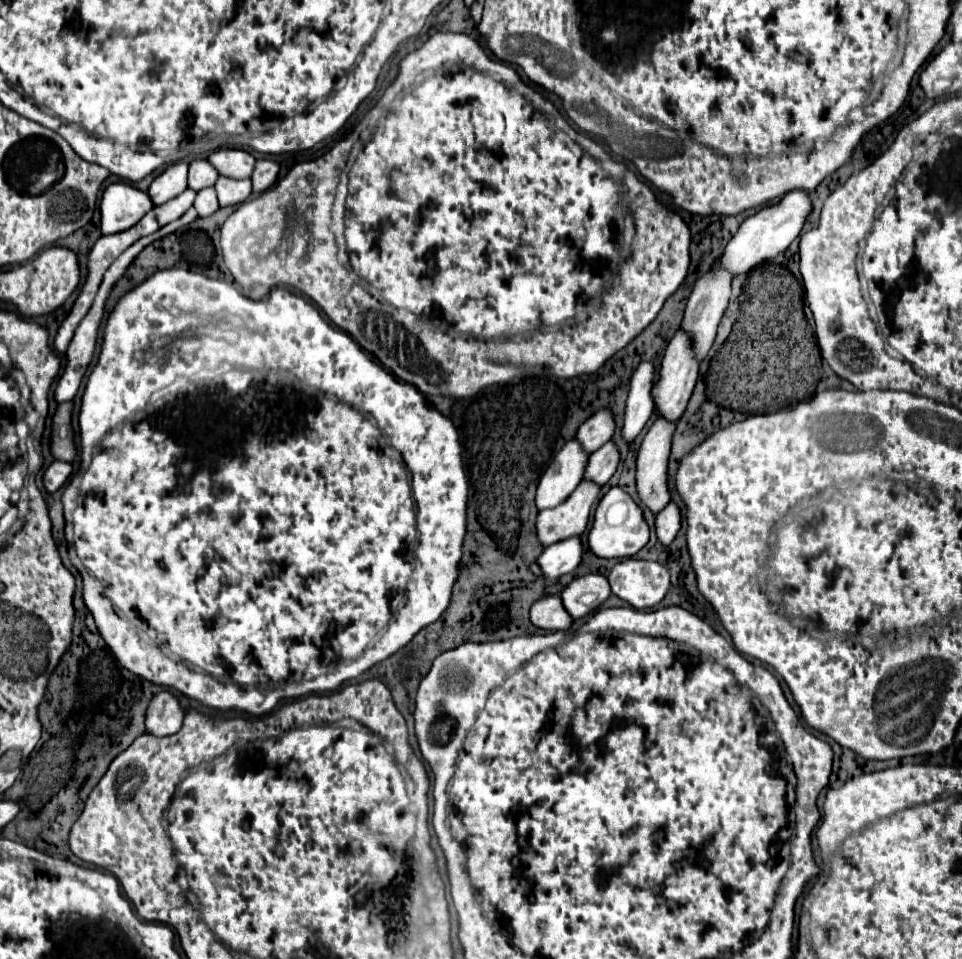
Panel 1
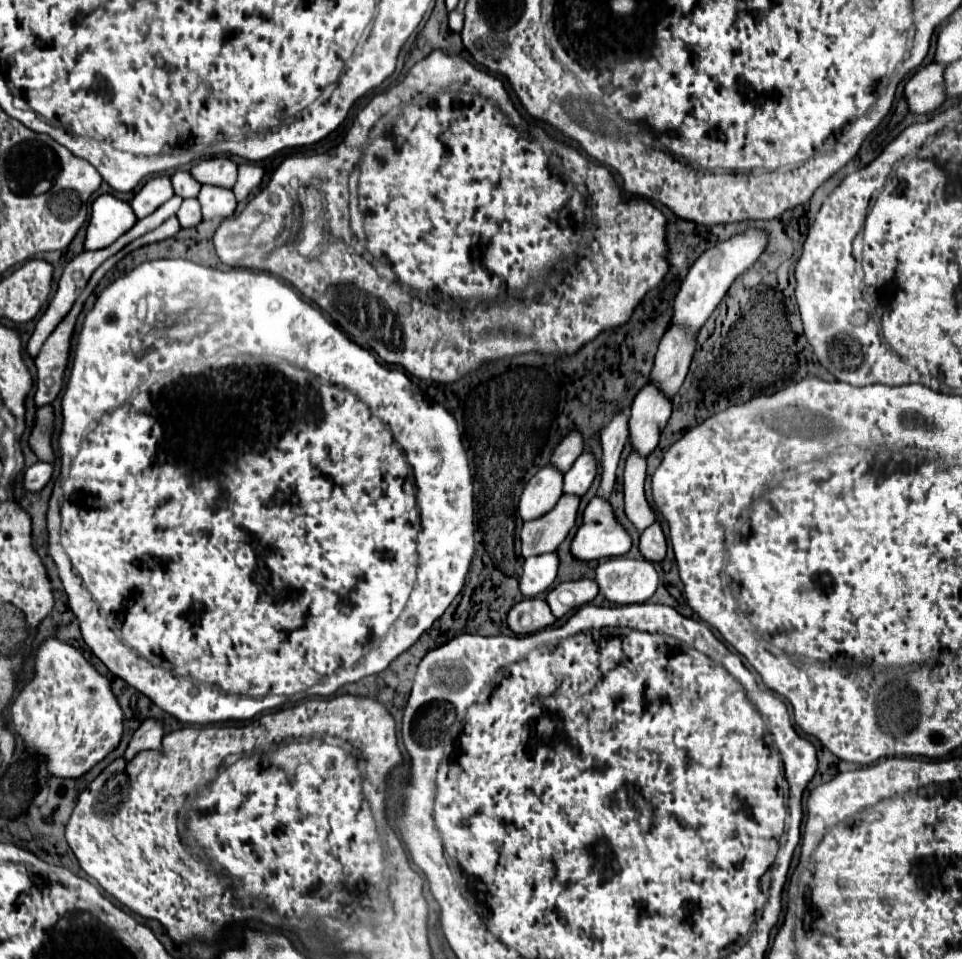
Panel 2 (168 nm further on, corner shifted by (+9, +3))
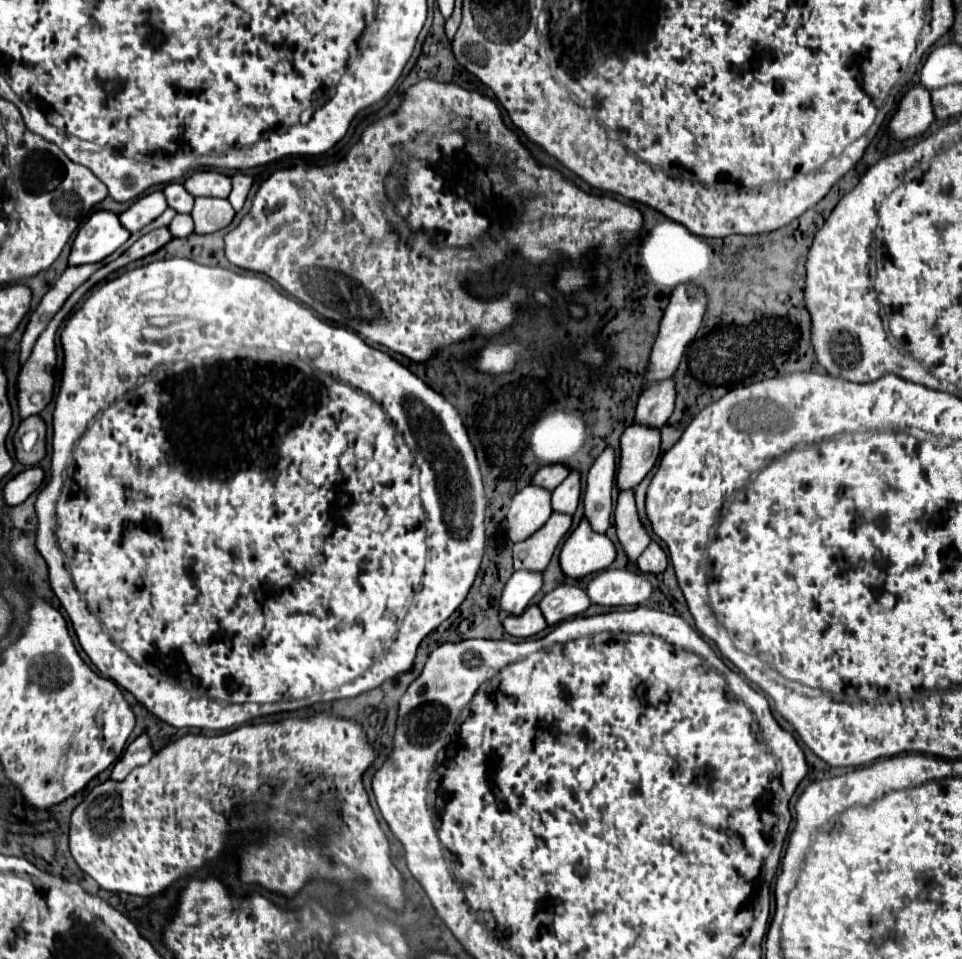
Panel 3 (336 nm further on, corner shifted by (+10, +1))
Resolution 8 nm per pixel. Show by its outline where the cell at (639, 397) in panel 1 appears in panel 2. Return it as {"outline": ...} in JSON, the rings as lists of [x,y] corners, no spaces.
{"outline":[[[617,413],[613,421],[601,431],[601,485],[599,485],[599,497],[609,501],[611,491],[615,487],[615,469],[621,457],[621,451],[627,443],[627,413]]]}

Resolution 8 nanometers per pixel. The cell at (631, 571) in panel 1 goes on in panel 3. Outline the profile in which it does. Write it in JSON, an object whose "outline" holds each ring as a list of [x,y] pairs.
{"outline":[[[604,569],[586,587],[592,603],[606,607],[642,605],[652,595],[652,583],[644,573],[630,569]]]}

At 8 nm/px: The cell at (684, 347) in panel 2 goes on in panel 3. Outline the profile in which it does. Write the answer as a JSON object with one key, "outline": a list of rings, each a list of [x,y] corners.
{"outline":[[[674,375],[668,379],[660,379],[658,383],[652,381],[638,399],[634,421],[660,429],[674,411],[674,397],[676,397]]]}

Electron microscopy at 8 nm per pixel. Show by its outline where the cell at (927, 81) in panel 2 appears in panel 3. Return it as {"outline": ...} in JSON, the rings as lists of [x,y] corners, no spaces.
{"outline":[[[914,85],[902,97],[890,121],[890,133],[894,141],[902,141],[924,133],[932,121],[934,121],[934,109],[930,101],[930,91],[924,89],[922,85]]]}

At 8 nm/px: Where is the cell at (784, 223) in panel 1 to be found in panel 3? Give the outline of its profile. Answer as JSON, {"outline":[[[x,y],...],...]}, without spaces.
{"outline":[[[682,283],[682,285],[678,285],[674,289],[674,293],[670,297],[670,305],[666,307],[664,317],[660,321],[660,333],[658,333],[656,343],[652,347],[652,355],[650,355],[650,365],[648,365],[648,371],[646,371],[644,387],[650,381],[670,377],[678,369],[678,363],[680,363],[680,359],[684,355],[684,349],[692,343],[692,339],[696,337],[696,333],[698,333],[698,329],[702,325],[702,317],[706,313],[706,305],[708,305],[708,295],[706,295],[704,287],[694,285],[694,283]]]}

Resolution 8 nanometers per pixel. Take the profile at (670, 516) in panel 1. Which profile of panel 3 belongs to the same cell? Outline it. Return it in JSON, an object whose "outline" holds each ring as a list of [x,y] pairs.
{"outline":[[[652,541],[646,551],[638,557],[636,565],[642,573],[662,573],[666,569],[666,553],[656,541]]]}

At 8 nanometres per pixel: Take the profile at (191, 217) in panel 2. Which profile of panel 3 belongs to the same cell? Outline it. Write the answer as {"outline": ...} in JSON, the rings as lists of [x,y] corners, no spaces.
{"outline":[[[178,213],[168,225],[172,237],[188,237],[194,231],[194,221],[188,213]]]}

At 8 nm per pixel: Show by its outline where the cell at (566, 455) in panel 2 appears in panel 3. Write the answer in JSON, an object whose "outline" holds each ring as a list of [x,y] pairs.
{"outline":[[[554,463],[554,465],[546,465],[546,467],[540,467],[538,473],[534,475],[532,483],[534,485],[540,485],[540,487],[546,487],[546,489],[556,489],[566,477],[568,477],[570,469],[564,465],[564,463]]]}

